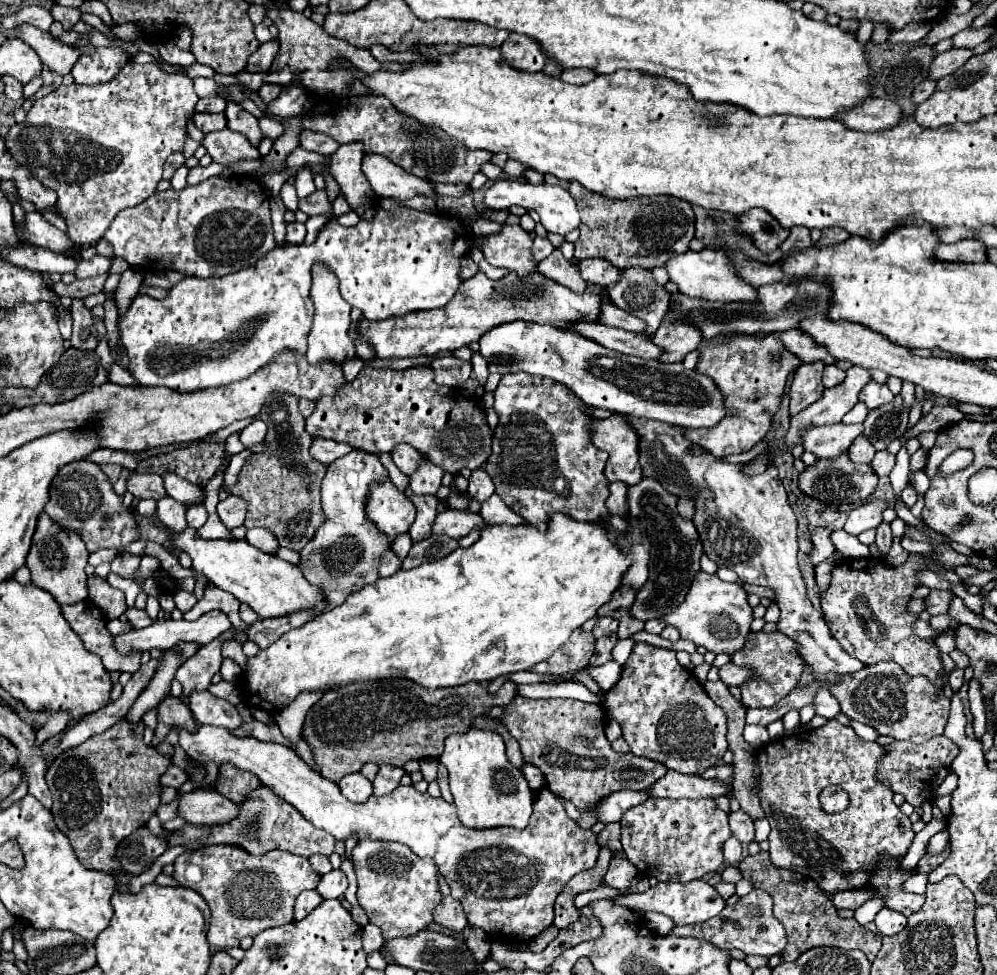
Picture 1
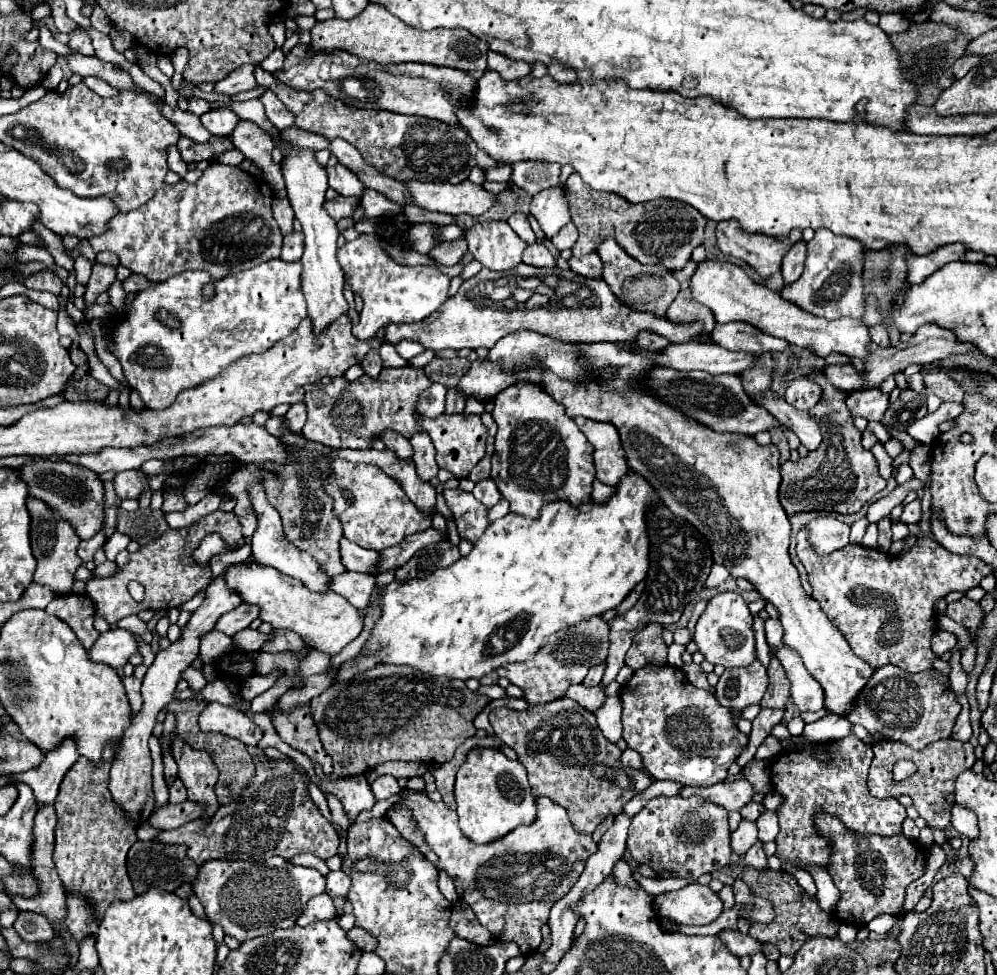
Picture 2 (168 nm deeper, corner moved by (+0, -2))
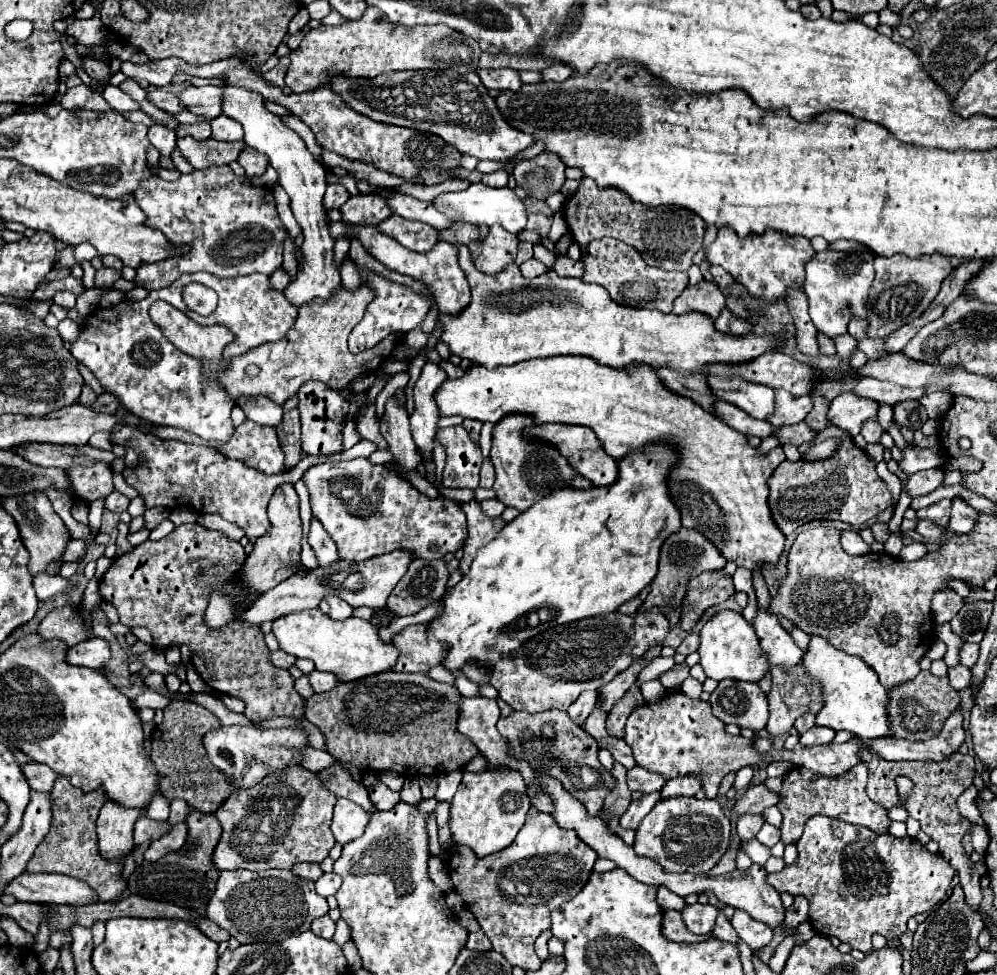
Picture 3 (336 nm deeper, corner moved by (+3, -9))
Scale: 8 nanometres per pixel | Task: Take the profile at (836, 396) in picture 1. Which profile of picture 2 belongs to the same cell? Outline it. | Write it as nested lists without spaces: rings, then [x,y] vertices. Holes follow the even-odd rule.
[[[922,325],[918,327],[918,331],[912,335],[912,339],[908,343],[900,343],[896,347],[878,347],[876,343],[870,343],[870,357],[866,357],[866,361],[858,361],[852,359],[852,365],[866,375],[868,385],[866,387],[878,387],[888,375],[894,375],[898,371],[904,371],[908,365],[928,365],[940,359],[946,359],[950,355],[962,355],[976,349],[972,343],[962,343],[958,341],[958,337],[954,337],[954,331],[950,329],[942,329],[940,325]]]

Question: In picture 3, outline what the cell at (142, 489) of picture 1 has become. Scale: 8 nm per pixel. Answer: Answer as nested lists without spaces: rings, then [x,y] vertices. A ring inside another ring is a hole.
[[[111,492],[107,498],[105,498],[105,508],[107,510],[111,510],[111,512],[117,512],[117,514],[121,514],[123,510],[127,510],[127,506],[129,506],[129,498],[125,496],[125,494],[121,494],[121,492]]]

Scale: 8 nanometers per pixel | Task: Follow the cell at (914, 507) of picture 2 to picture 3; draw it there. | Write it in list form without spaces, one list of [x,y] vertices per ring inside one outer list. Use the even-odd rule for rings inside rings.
[[[917,520],[915,532],[921,534],[925,540],[937,540],[937,538],[941,538],[939,526],[933,526],[929,520]]]

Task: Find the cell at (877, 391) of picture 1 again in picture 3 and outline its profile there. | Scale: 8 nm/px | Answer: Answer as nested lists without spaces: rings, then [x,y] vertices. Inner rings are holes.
[[[851,392],[839,394],[835,400],[831,400],[829,406],[829,420],[847,430],[851,436],[857,436],[861,432],[861,426],[865,420],[875,418],[879,410],[879,404],[871,398],[861,398]]]

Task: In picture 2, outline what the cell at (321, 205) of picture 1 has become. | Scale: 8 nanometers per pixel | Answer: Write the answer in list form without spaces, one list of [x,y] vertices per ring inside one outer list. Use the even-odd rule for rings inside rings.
[[[338,197],[338,199],[326,201],[324,209],[330,213],[332,219],[340,221],[342,217],[352,217],[358,205],[360,205],[360,197]]]

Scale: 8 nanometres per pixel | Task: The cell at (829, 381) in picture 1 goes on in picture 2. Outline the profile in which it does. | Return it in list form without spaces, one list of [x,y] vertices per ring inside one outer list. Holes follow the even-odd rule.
[[[848,363],[848,365],[828,365],[824,367],[824,375],[830,377],[830,381],[834,381],[836,387],[846,389],[846,391],[856,391],[862,389],[864,379],[862,375]]]

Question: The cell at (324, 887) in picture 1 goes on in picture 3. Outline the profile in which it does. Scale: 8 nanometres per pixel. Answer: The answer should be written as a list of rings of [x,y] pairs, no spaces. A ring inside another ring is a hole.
[[[335,872],[331,874],[323,874],[317,882],[315,882],[315,888],[319,892],[319,896],[327,898],[327,896],[333,896],[341,886],[341,876],[337,876]]]

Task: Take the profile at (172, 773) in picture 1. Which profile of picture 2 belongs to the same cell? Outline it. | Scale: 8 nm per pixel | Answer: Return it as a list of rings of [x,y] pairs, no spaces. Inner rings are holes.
[[[180,779],[170,785],[170,803],[182,803],[186,799],[186,787]]]

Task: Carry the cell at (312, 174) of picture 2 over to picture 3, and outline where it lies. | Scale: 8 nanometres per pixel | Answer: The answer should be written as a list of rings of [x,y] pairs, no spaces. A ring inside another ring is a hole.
[[[227,86],[223,92],[223,114],[241,122],[245,130],[245,142],[247,146],[255,148],[257,152],[269,156],[269,164],[279,172],[279,184],[285,188],[285,192],[291,198],[291,210],[301,226],[303,244],[301,244],[301,266],[297,270],[295,280],[285,288],[285,296],[295,304],[303,306],[313,298],[329,300],[335,290],[341,286],[339,266],[333,258],[333,240],[327,226],[327,212],[323,206],[323,194],[327,188],[325,180],[325,168],[315,160],[315,156],[307,150],[303,140],[279,120],[279,116],[267,112],[263,106],[263,98],[257,92],[243,90],[239,86]]]

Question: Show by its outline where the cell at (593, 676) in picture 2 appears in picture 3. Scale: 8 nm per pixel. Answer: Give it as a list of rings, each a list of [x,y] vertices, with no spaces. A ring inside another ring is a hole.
[[[585,690],[579,694],[579,698],[567,708],[567,714],[577,722],[577,724],[583,724],[585,716],[591,714],[591,708],[597,700],[597,692],[595,690]]]

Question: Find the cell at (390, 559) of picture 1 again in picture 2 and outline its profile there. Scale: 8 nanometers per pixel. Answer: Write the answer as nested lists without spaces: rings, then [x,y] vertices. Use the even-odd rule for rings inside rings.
[[[346,537],[340,541],[340,557],[342,565],[348,571],[360,571],[360,573],[372,573],[378,561],[378,551],[362,549],[354,541],[348,541]]]

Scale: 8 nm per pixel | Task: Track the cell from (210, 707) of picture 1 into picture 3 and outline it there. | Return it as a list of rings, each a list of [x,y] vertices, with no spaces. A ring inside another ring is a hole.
[[[221,726],[203,736],[203,746],[207,750],[207,756],[211,764],[215,764],[219,770],[223,770],[227,776],[231,776],[233,790],[247,788],[257,784],[267,772],[285,768],[289,762],[299,764],[299,760],[289,752],[291,748],[303,748],[307,744],[307,738],[303,730],[297,728],[249,728],[249,726]]]

